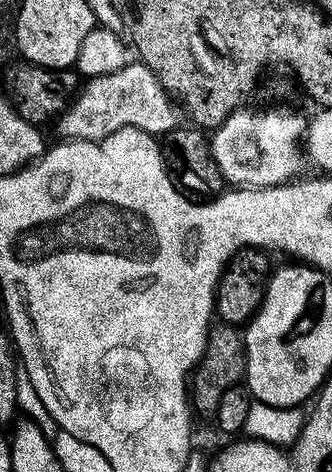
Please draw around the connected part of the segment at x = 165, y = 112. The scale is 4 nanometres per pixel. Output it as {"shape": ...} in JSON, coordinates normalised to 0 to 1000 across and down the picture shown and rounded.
{"shape":[[[383,133],[337,157],[262,165],[217,208],[217,220],[166,258],[163,271],[184,282],[178,288],[208,299],[304,299],[370,273],[425,273],[485,286],[539,267],[548,239],[533,216],[467,163],[464,150],[410,138]]]}

